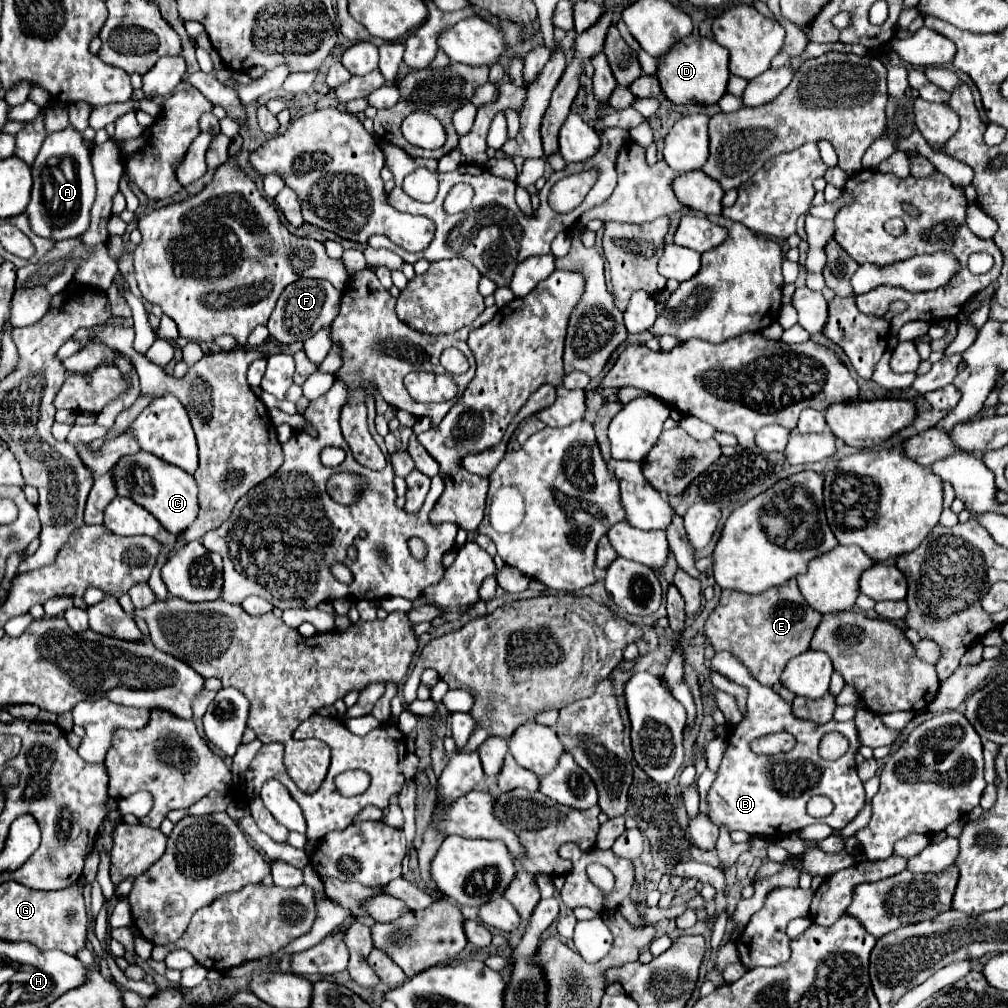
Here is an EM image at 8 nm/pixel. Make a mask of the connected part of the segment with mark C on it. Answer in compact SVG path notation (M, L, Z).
M136 453L134 457L124 457L112 469L118 495L130 497L138 505L146 507L170 533L184 533L198 515L198 487L192 475L178 469L176 465L166 465L150 453Z

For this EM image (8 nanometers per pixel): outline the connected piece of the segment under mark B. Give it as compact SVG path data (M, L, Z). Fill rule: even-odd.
M716 653L712 659L712 671L718 671L722 677L748 689L748 711L744 713L740 725L730 729L728 749L706 795L708 819L718 827L726 827L728 831L740 829L750 835L778 839L780 835L794 833L806 825L816 823L818 819L806 813L806 803L812 795L826 795L834 803L834 811L820 821L830 825L834 831L842 831L860 813L866 799L864 785L856 773L854 761L854 753L860 747L854 721L830 721L826 725L814 725L812 721L794 717L790 713L790 703L782 701L772 689L758 685L758 681L750 677L748 669L730 653ZM778 731L788 731L794 735L796 745L792 751L780 755L756 755L750 749L750 743L756 737ZM832 731L844 735L850 741L850 749L836 761L828 761L818 755L820 739Z

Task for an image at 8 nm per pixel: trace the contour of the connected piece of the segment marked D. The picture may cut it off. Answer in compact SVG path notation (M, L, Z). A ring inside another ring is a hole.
M686 37L686 41L676 43L666 57L658 63L658 81L662 85L664 95L672 103L698 103L698 105L714 105L726 93L730 79L728 71L728 51L708 37Z

